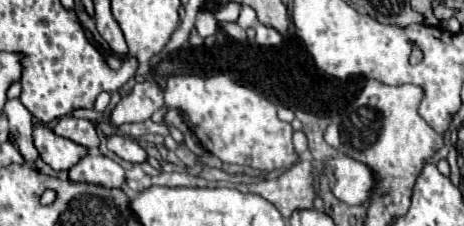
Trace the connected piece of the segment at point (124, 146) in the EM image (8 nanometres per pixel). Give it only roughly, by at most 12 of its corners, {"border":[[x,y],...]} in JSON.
{"border":[[107,136],[107,148],[133,164],[147,152],[133,138]]}

